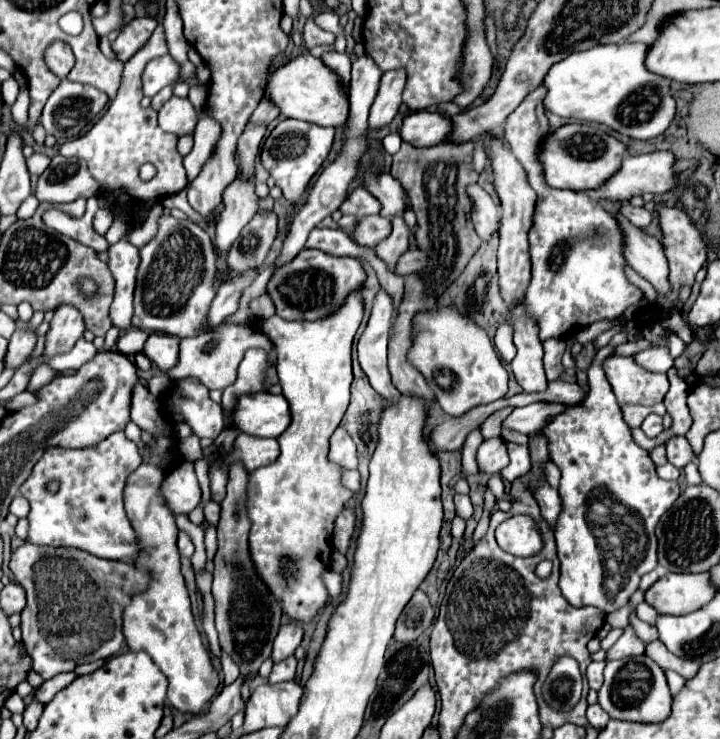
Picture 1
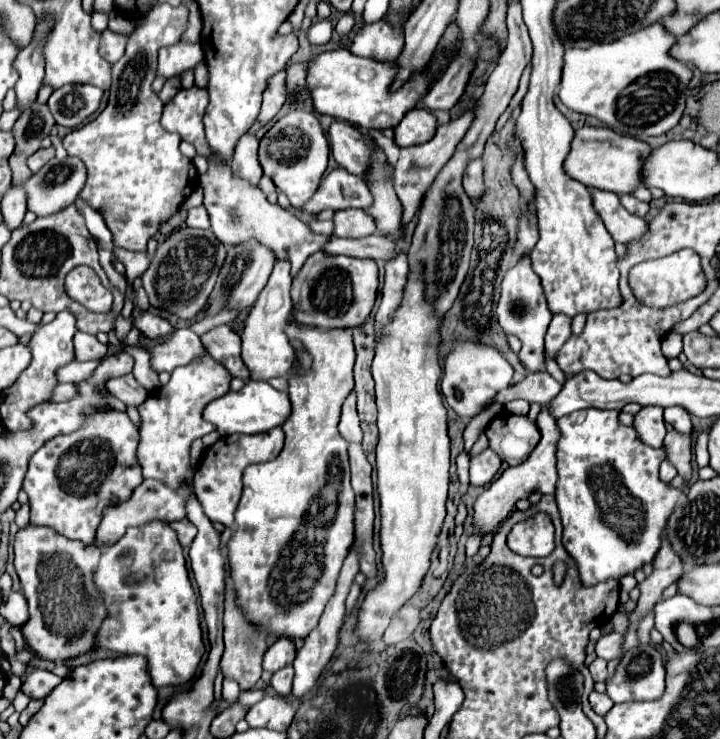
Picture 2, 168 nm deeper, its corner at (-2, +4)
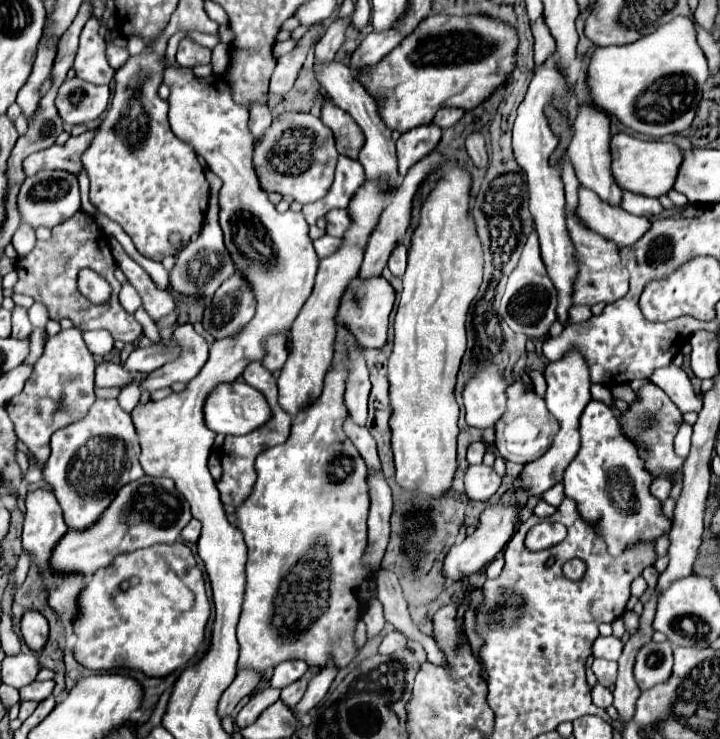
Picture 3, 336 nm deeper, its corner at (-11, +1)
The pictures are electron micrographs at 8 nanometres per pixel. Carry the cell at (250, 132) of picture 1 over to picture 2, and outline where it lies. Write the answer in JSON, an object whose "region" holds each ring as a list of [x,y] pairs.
{"region":[[[280,70],[268,78],[258,122],[260,124],[270,122],[276,116],[276,112],[282,108],[284,100],[286,100],[286,70]]]}

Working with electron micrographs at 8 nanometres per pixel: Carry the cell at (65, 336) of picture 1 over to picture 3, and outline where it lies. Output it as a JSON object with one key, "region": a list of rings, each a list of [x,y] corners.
{"region":[[[71,327],[59,331],[55,337],[47,337],[45,351],[37,359],[31,377],[27,379],[23,391],[7,403],[7,413],[13,419],[17,437],[27,445],[27,449],[43,465],[49,457],[49,437],[75,421],[79,421],[95,401],[95,363],[89,353],[81,331]]]}

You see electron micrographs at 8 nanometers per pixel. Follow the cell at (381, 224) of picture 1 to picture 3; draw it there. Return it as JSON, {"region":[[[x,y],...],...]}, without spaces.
{"region":[[[347,209],[329,211],[325,215],[325,219],[327,219],[327,235],[331,235],[331,237],[343,237],[351,225],[351,215]]]}

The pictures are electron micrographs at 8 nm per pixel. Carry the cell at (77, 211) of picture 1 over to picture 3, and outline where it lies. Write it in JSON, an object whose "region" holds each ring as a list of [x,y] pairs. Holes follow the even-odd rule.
{"region":[[[79,211],[71,219],[55,225],[51,229],[51,239],[37,241],[31,253],[17,259],[15,269],[17,269],[19,279],[13,287],[13,291],[29,295],[35,301],[43,303],[49,311],[49,317],[55,319],[55,321],[67,317],[81,331],[107,329],[113,335],[113,339],[119,339],[123,343],[133,343],[137,337],[141,337],[143,331],[141,331],[141,325],[137,323],[137,319],[131,313],[127,313],[121,307],[119,299],[117,299],[119,291],[121,291],[121,283],[113,277],[115,259],[111,255],[111,249],[109,249],[105,237],[107,235],[99,229],[95,219],[89,217],[83,211]],[[83,267],[95,269],[99,275],[103,275],[111,283],[113,295],[111,295],[111,301],[105,303],[103,307],[91,305],[85,297],[79,295],[79,291],[77,291],[77,273]]]}

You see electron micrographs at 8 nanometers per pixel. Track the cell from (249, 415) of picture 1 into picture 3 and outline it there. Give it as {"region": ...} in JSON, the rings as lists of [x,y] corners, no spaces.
{"region":[[[231,383],[231,385],[219,385],[205,401],[205,423],[211,431],[221,435],[247,435],[261,425],[265,425],[273,417],[271,407],[261,391],[255,387],[249,387],[247,383]]]}

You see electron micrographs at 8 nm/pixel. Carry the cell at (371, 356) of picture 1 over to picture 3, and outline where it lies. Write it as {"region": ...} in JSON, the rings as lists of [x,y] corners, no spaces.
{"region":[[[399,243],[389,257],[389,269],[395,277],[403,277],[405,267],[407,267],[407,247],[403,243]]]}

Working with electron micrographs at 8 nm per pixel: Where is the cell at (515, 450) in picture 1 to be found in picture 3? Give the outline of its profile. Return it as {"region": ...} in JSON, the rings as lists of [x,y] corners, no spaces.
{"region":[[[521,379],[507,387],[507,397],[509,397],[507,399],[507,413],[495,425],[495,431],[497,431],[495,447],[499,449],[499,453],[505,461],[525,465],[525,463],[539,459],[551,447],[551,439],[555,439],[555,435],[559,431],[559,423],[547,411],[545,401],[535,393],[535,389],[525,387]]]}

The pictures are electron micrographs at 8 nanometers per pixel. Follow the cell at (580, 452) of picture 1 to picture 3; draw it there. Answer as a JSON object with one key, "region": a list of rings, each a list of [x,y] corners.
{"region":[[[595,399],[589,401],[589,405],[581,415],[581,449],[567,467],[563,485],[565,485],[565,497],[573,499],[579,515],[595,527],[599,537],[607,543],[607,551],[611,557],[619,557],[625,549],[635,547],[639,541],[655,543],[661,535],[667,535],[667,531],[671,529],[671,519],[665,517],[661,501],[655,499],[649,491],[651,481],[653,475],[647,475],[647,469],[643,469],[643,459],[639,459],[637,447],[619,429],[619,423],[611,407]]]}

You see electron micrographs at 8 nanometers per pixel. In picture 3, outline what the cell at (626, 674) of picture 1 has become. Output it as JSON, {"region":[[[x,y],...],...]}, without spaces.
{"region":[[[647,643],[639,653],[635,661],[635,681],[641,691],[647,691],[659,683],[665,683],[671,677],[673,667],[673,653],[671,643]]]}

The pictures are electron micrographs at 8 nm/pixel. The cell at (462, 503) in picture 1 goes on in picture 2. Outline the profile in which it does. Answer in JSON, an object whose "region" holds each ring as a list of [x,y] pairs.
{"region":[[[460,452],[458,458],[456,458],[456,466],[458,466],[458,476],[460,476],[462,490],[468,490],[468,462],[470,462],[468,452]]]}

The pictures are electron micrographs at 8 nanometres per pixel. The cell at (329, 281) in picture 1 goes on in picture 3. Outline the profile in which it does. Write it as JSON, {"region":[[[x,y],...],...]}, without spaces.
{"region":[[[383,275],[371,279],[355,277],[351,279],[341,297],[335,321],[337,325],[353,333],[353,337],[361,343],[361,347],[383,347],[387,341],[387,323],[389,323],[389,313],[393,309],[393,301],[395,301],[395,291]]]}

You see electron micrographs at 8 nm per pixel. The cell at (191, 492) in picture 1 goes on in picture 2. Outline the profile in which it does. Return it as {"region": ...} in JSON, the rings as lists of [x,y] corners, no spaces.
{"region":[[[144,480],[130,496],[130,500],[122,502],[122,504],[108,504],[106,510],[104,510],[104,516],[102,516],[102,522],[96,530],[96,538],[94,538],[94,544],[96,548],[106,548],[106,546],[112,546],[116,544],[128,528],[138,528],[138,526],[144,526],[152,520],[162,520],[166,524],[170,522],[176,522],[176,520],[182,520],[186,518],[186,492],[184,490],[170,490],[168,486],[162,486],[162,482],[158,480]]]}

